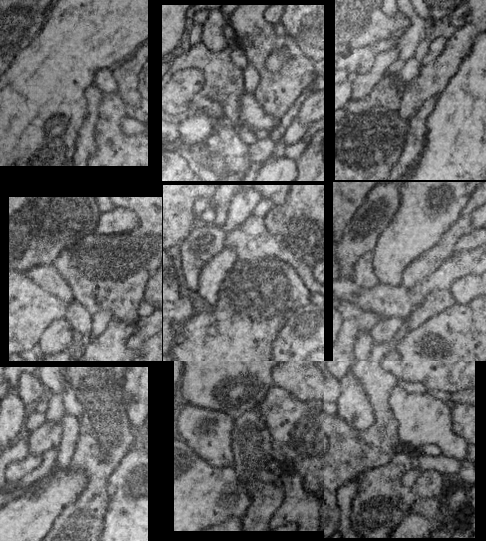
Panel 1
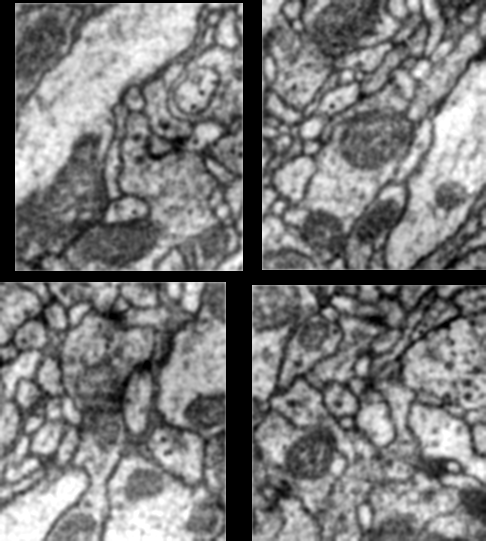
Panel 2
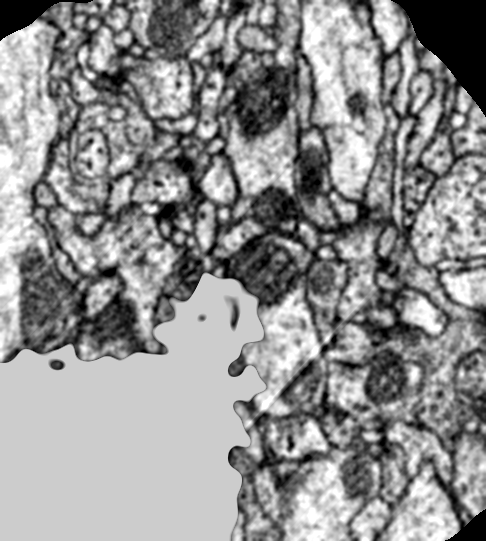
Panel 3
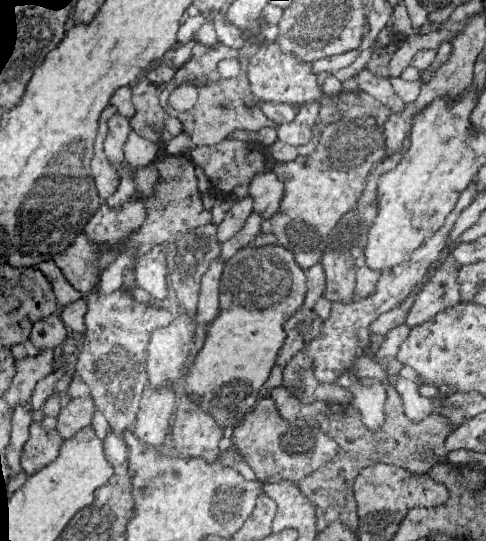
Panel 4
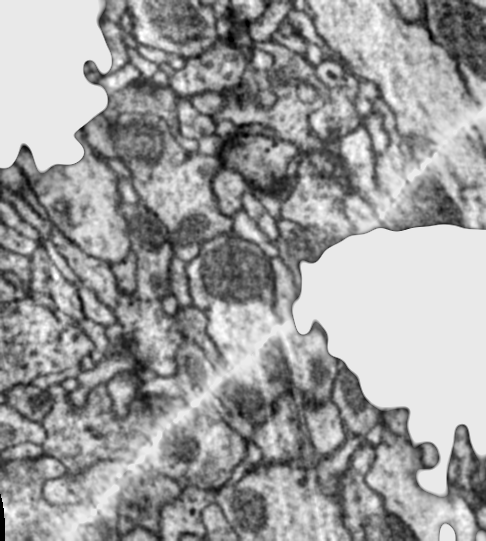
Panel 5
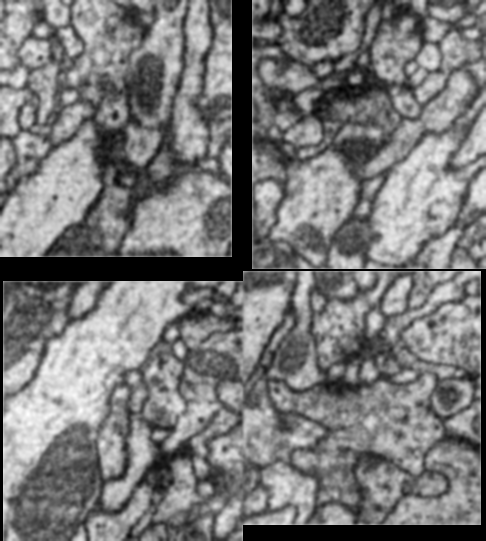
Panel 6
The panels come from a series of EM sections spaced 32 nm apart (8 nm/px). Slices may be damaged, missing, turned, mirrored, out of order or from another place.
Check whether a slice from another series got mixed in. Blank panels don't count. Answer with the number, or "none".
none

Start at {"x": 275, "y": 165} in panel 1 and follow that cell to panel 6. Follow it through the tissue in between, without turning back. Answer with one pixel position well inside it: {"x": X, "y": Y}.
{"x": 269, "y": 194}

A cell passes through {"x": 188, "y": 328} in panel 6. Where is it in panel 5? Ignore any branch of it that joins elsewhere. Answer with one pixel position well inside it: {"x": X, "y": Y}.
{"x": 295, "y": 43}

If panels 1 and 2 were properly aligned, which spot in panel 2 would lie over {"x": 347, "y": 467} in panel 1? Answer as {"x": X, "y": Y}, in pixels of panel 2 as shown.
{"x": 366, "y": 484}

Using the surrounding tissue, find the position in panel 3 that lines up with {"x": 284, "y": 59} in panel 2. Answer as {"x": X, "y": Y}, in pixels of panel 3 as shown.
{"x": 144, "y": 83}

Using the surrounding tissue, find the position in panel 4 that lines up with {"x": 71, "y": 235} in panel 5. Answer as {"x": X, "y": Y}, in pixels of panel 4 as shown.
{"x": 421, "y": 242}

